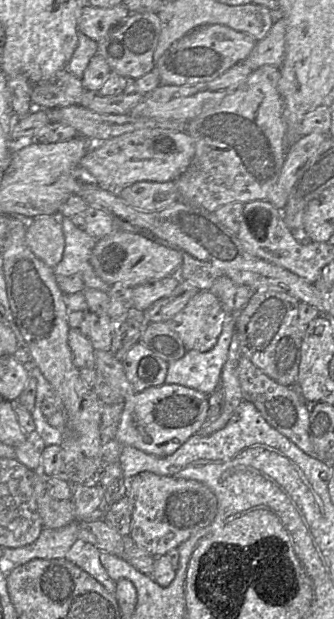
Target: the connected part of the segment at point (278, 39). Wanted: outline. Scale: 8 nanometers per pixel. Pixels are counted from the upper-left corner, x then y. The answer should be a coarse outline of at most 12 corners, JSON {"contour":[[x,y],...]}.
{"contour":[[274,18],[267,35],[242,61],[252,71],[280,67],[286,19]]}

